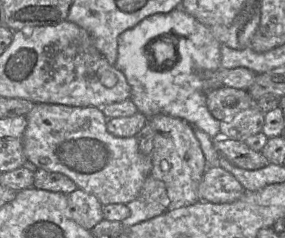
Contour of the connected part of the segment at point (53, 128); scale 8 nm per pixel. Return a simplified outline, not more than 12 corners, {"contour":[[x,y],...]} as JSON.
{"contour":[[36,104],[28,163],[103,206],[138,197],[152,168],[102,108]]}

